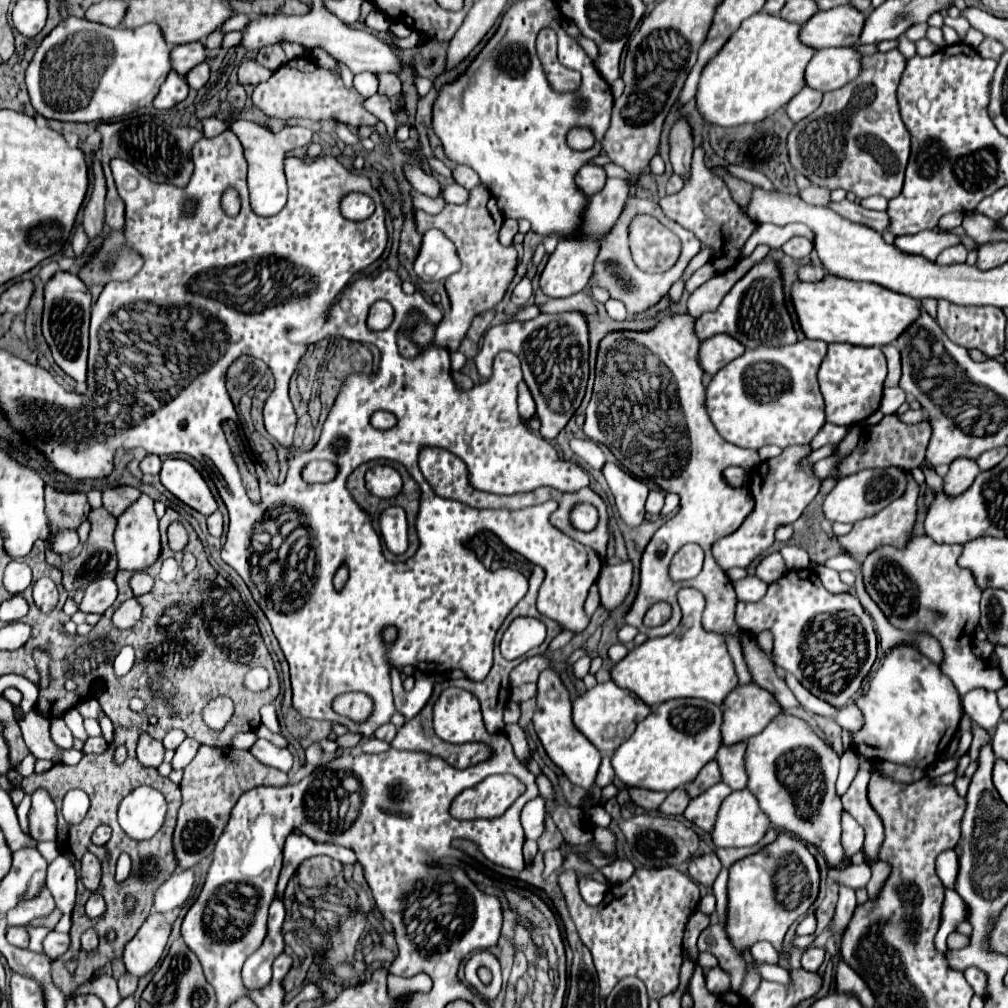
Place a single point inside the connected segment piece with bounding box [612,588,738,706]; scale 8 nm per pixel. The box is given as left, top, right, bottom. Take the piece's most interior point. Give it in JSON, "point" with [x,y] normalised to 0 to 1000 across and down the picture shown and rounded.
{"point":[685,658]}

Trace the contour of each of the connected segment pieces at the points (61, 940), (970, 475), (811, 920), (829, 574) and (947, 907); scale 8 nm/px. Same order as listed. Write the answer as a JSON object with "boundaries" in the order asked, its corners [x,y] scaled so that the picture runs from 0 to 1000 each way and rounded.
{"boundaries":[[[[50,925],[46,931],[44,931],[44,944],[50,948],[50,950],[58,950],[65,944],[67,940],[67,927],[58,927],[58,925]]],[[[958,454],[946,456],[946,460],[942,460],[942,468],[937,472],[938,490],[950,492],[958,484],[962,484],[962,480],[970,470],[972,470],[972,464],[966,456],[958,456]]],[[[802,907],[790,921],[790,927],[796,929],[796,927],[806,927],[810,923],[810,909],[808,907]]],[[[812,562],[810,569],[812,569],[812,573],[815,575],[817,583],[823,585],[823,587],[827,587],[827,589],[829,589],[829,587],[841,587],[841,585],[843,585],[839,579],[833,577],[829,565],[823,565],[823,563],[819,563],[819,562]]],[[[938,883],[938,893],[937,893],[937,899],[935,899],[935,917],[933,917],[933,923],[929,927],[929,938],[931,938],[931,942],[940,942],[938,940],[940,927],[948,925],[950,917],[960,915],[960,909],[962,909],[962,901],[950,889],[950,885]]]]}

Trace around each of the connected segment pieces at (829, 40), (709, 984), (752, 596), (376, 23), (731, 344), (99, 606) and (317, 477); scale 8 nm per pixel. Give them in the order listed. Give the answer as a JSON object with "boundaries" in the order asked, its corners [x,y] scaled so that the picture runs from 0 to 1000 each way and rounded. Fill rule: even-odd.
{"boundaries":[[[[843,4],[825,10],[813,10],[798,24],[794,40],[806,48],[845,46],[853,40],[857,20],[859,16]]],[[[704,960],[700,962],[700,980],[706,984],[706,986],[716,986],[722,982],[722,968],[720,964],[716,964],[714,960]]],[[[740,571],[740,573],[732,575],[732,577],[728,577],[730,591],[736,597],[750,597],[750,595],[754,595],[760,589],[760,581],[762,579],[752,575],[750,571]]],[[[371,8],[371,10],[365,14],[365,18],[363,18],[363,26],[369,28],[369,30],[375,30],[375,32],[385,32],[387,20],[385,20],[379,12],[375,12],[375,8]]],[[[720,331],[704,333],[704,337],[694,337],[692,361],[698,365],[700,371],[708,373],[716,363],[732,355],[738,347],[740,345],[726,333],[720,333]]],[[[99,573],[91,577],[85,583],[85,589],[79,597],[81,607],[91,607],[91,609],[103,609],[115,595],[115,579],[111,573]]],[[[308,458],[300,466],[300,474],[304,478],[327,478],[333,472],[333,460],[329,458]]]]}

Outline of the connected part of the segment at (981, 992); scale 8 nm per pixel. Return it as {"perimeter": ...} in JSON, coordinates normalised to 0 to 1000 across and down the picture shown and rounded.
{"perimeter":[[[958,960],[956,968],[960,972],[960,976],[966,980],[966,986],[976,990],[978,988],[978,968],[974,968],[972,960]]]}

